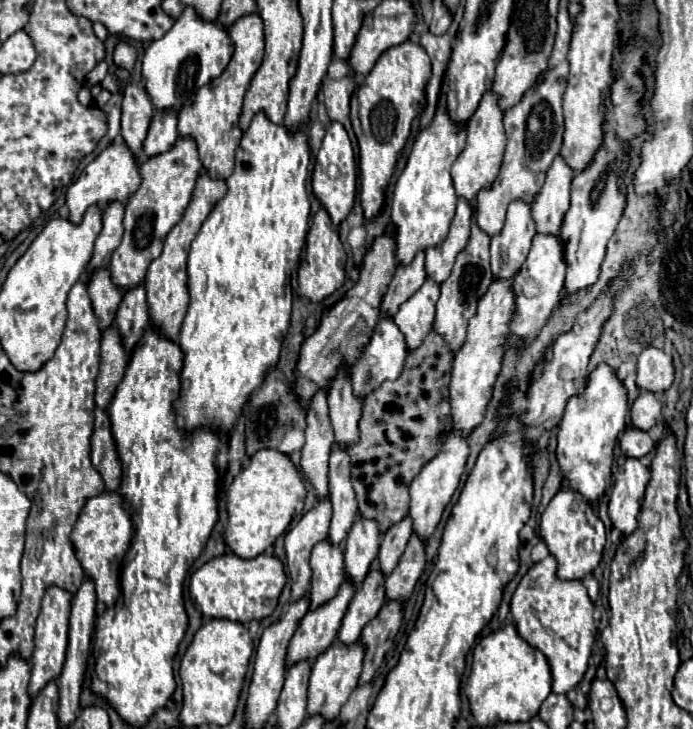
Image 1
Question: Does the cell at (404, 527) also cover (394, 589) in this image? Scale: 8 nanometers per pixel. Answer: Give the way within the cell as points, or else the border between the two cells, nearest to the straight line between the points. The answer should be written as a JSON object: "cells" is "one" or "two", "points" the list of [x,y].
{"cells":"two","points":[[386,577],[397,567],[398,561],[401,559],[402,553],[405,552],[406,545],[414,533]]}

